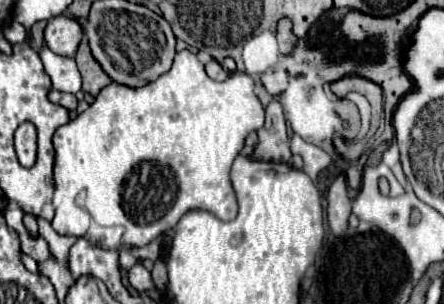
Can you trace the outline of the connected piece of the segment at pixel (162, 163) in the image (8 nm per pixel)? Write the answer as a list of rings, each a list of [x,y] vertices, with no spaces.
[[[188,50],[178,52],[170,72],[162,74],[160,78],[150,82],[148,86],[132,88],[132,86],[120,86],[118,82],[112,82],[112,84],[104,86],[104,90],[100,90],[94,104],[90,104],[82,114],[78,114],[68,124],[60,126],[56,130],[56,134],[52,136],[52,144],[56,150],[56,158],[54,158],[54,208],[56,208],[56,216],[52,220],[52,228],[58,234],[86,236],[86,232],[88,232],[86,230],[86,210],[88,210],[90,218],[98,224],[108,222],[110,226],[122,226],[124,228],[124,234],[122,234],[124,246],[126,244],[128,246],[146,246],[150,240],[154,240],[160,234],[174,228],[176,222],[190,210],[206,210],[220,220],[232,220],[232,218],[236,218],[238,204],[236,204],[236,196],[234,196],[234,190],[230,184],[230,166],[232,166],[234,158],[240,154],[246,136],[250,132],[258,130],[262,124],[264,124],[264,106],[260,104],[260,100],[254,94],[254,80],[248,74],[236,72],[236,74],[230,74],[230,78],[226,82],[216,82],[216,80],[208,78],[208,74],[204,72],[204,64],[196,58],[196,54],[192,54]]]

